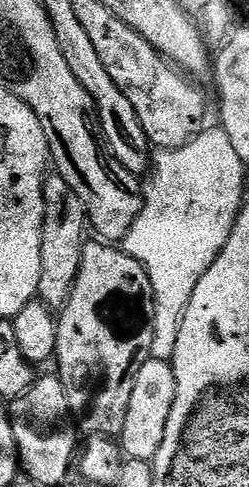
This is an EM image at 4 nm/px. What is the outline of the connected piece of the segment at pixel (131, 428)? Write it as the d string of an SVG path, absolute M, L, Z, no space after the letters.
M151 357L147 364L143 364L143 368L139 368L139 376L135 376L135 388L131 388L127 420L123 420L123 432L119 435L119 445L126 459L152 463L167 432L168 417L175 404L176 387L175 372L170 363Z

